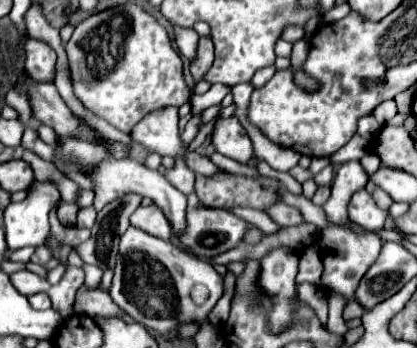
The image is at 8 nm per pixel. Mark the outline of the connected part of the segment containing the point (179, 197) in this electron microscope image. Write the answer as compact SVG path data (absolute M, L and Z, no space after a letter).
M106 159L104 163L100 163L100 167L92 167L92 171L86 171L86 177L90 177L96 183L96 199L94 199L96 211L100 211L104 203L118 199L128 191L136 191L144 197L150 197L164 211L174 235L182 235L186 231L186 195L180 193L172 183L168 183L158 171L150 171L142 163L136 163L134 159Z

